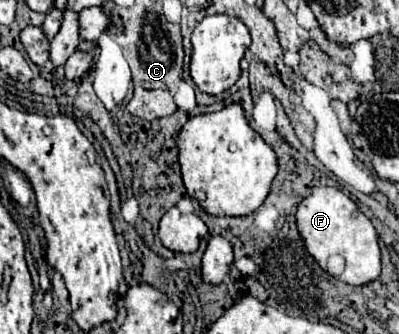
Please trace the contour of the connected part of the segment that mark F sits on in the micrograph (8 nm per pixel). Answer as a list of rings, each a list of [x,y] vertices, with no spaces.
[[[316,186],[312,194],[298,204],[296,226],[306,244],[306,250],[314,256],[322,270],[332,254],[346,258],[346,268],[342,272],[342,282],[346,284],[368,284],[380,276],[380,248],[378,234],[372,222],[358,210],[358,206],[338,188]]]

